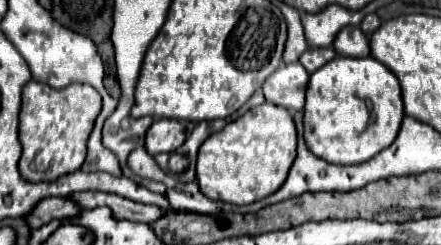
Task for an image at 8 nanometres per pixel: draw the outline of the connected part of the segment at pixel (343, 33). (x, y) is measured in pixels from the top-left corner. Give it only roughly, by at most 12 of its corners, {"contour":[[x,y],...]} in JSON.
{"contour":[[343,27],[333,49],[343,57],[367,57],[369,39],[359,27]]}

